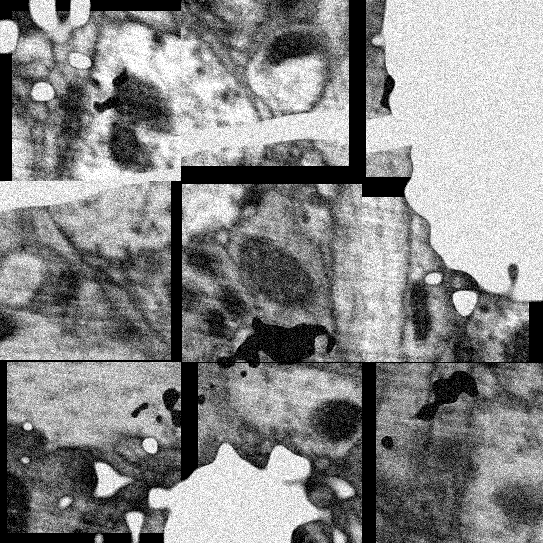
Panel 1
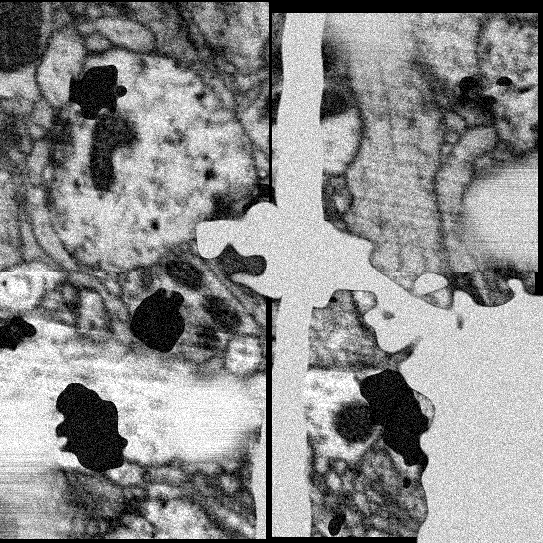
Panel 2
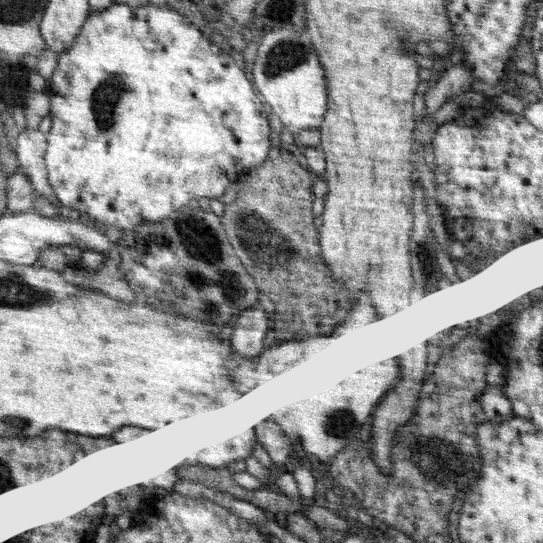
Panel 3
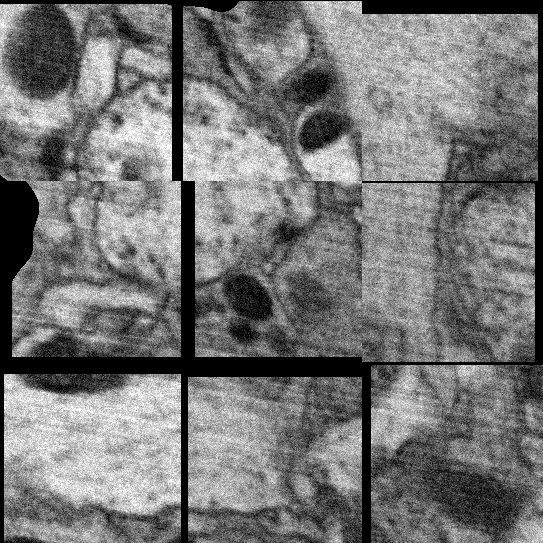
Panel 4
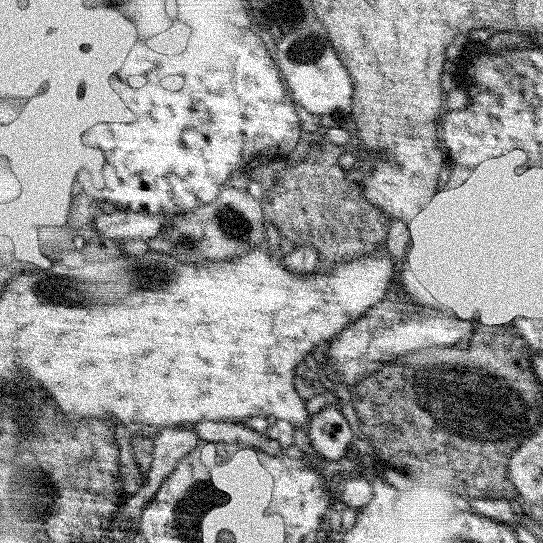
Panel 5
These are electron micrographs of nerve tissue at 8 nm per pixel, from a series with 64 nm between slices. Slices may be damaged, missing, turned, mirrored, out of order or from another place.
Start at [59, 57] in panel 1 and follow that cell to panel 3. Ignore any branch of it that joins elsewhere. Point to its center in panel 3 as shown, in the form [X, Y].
[69, 10]

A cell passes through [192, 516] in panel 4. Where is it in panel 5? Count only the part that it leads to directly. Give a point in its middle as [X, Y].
[219, 431]

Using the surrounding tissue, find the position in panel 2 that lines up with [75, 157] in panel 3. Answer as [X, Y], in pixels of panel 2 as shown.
[76, 203]

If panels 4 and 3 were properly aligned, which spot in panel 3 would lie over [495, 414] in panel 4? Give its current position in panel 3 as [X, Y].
[463, 376]

